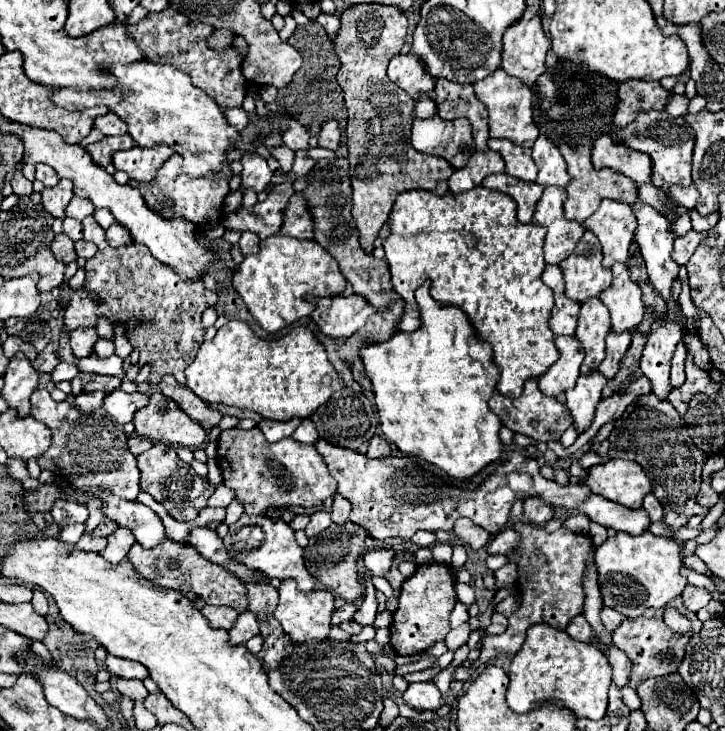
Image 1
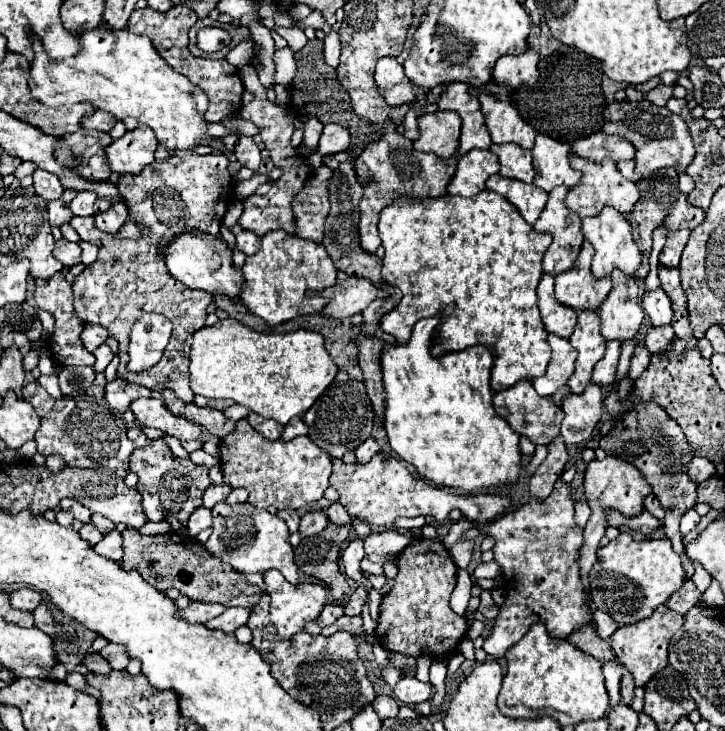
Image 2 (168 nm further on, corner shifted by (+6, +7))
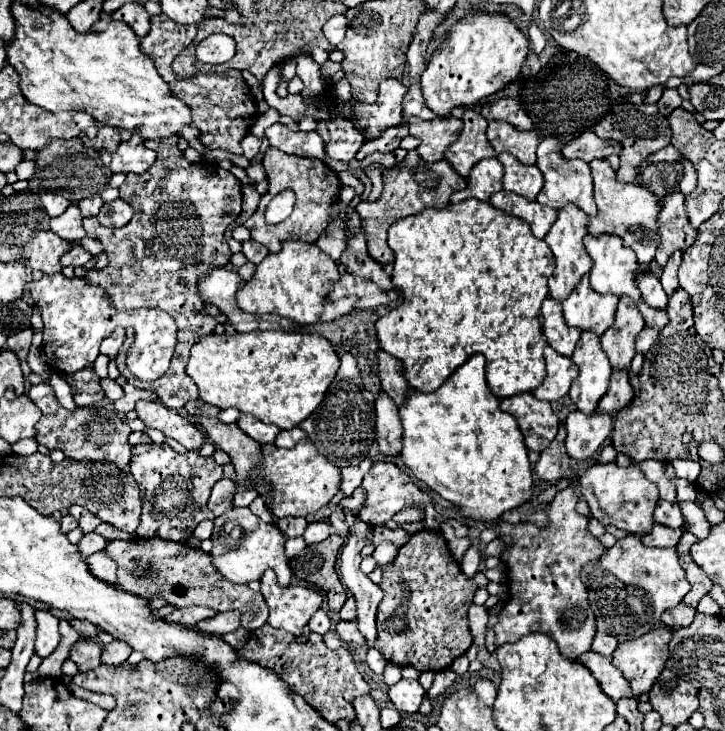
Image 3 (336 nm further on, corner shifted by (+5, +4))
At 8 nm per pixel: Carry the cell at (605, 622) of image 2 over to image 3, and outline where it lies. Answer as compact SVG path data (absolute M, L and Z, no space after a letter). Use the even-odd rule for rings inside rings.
M601 632L595 636L593 646L591 646L593 652L603 654L603 656L607 656L607 658L613 654L615 648L617 648L617 640L615 640L613 636L609 636L609 634L601 634Z

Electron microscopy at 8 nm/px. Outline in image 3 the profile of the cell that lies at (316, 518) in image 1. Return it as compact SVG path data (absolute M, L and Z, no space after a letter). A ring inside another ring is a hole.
M313 522L313 524L307 526L303 538L305 538L307 544L319 544L325 538L329 538L333 532L335 530L331 530L331 524L327 524L327 522Z

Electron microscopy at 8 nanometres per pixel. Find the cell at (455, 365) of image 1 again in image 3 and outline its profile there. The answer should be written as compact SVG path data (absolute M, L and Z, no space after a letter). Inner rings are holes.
M475 354L451 374L443 386L431 394L409 392L407 404L399 410L403 422L403 462L413 470L415 478L425 482L441 498L453 502L465 518L477 522L493 522L503 512L523 506L533 496L533 474L527 458L523 434L515 418L499 408L499 398L491 394L485 380L485 356Z

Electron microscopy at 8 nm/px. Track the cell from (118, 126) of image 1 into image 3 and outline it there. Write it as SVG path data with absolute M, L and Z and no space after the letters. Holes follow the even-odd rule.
M99 126L99 134L95 138L87 138L85 134L81 134L79 138L85 146L91 146L95 150L107 150L107 152L113 152L121 142L117 128L111 126Z

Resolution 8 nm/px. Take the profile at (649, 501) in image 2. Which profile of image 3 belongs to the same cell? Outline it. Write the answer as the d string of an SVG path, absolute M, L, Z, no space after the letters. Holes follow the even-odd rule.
M659 500L657 508L655 508L655 522L669 526L669 528L683 528L685 526L679 506L675 502L665 502L665 500Z

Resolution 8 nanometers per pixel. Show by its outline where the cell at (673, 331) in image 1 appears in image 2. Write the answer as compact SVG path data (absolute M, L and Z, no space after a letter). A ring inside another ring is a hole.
M662 289L644 293L642 307L652 321L652 327L666 327L672 323L672 303Z

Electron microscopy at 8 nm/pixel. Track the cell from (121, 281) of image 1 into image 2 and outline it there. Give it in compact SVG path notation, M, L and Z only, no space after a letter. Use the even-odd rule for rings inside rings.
M190 151L188 155L170 155L162 161L154 161L150 167L144 167L142 173L138 175L122 175L118 181L120 187L120 195L128 201L130 205L130 217L128 223L122 225L122 229L116 235L106 235L102 231L98 231L94 216L73 216L70 225L78 231L82 241L94 243L98 247L98 259L88 265L82 275L78 275L72 283L72 291L74 291L74 309L78 319L82 319L82 323L98 323L102 327L106 327L110 331L110 337L118 339L120 343L120 365L118 365L118 373L136 385L144 385L150 391L162 391L162 389L172 389L182 401L190 403L194 399L194 393L188 387L188 355L190 355L190 343L192 343L192 335L194 331L204 327L206 321L206 307L212 303L212 295L206 291L194 291L190 287L186 287L184 283L176 281L168 271L166 265L162 261L162 257L156 251L156 245L160 239L172 239L174 235L178 235L180 231L188 231L188 229L196 229L196 231L206 231L210 235L220 235L220 225L222 225L222 217L228 209L228 201L230 201L230 193L232 193L232 177L228 173L228 157L226 155L198 155L194 151ZM144 313L162 313L170 319L170 323L174 325L172 329L172 337L170 343L162 355L162 359L150 367L150 371L140 371L138 375L134 375L132 371L126 371L126 347L130 343L130 327L134 327L134 323L144 315Z

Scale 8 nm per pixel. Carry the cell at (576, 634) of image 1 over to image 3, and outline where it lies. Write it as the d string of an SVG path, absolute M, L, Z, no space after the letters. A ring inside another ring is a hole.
M587 652L579 656L579 662L589 668L589 672L599 682L601 690L613 700L619 702L619 698L631 698L633 692L629 688L629 682L623 678L623 674L611 664L611 658L605 658L597 652Z

